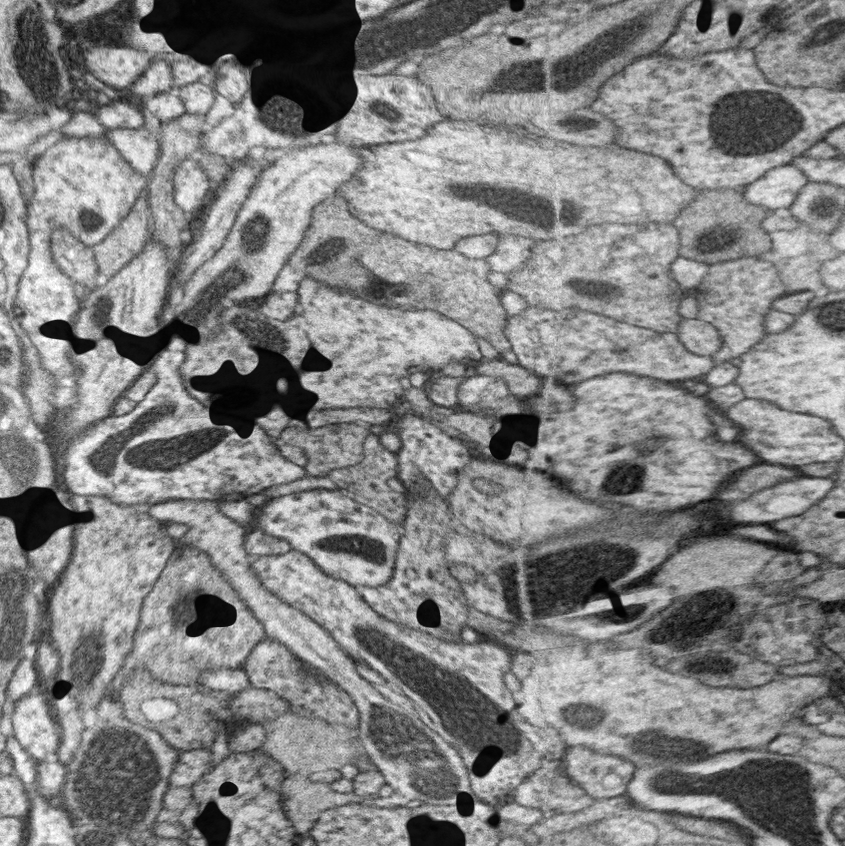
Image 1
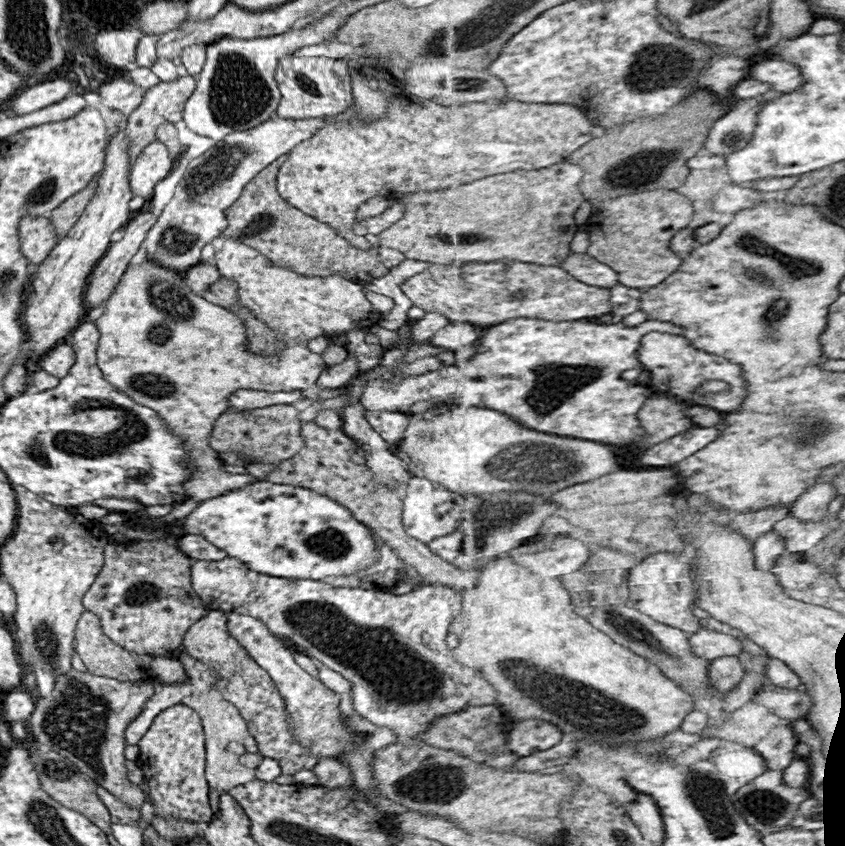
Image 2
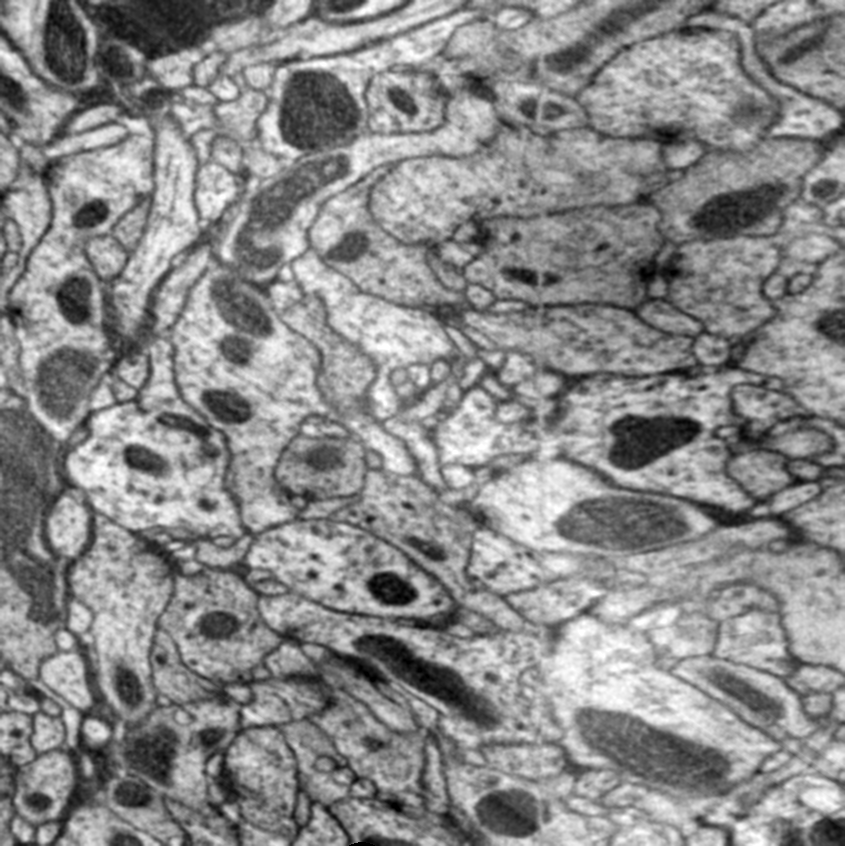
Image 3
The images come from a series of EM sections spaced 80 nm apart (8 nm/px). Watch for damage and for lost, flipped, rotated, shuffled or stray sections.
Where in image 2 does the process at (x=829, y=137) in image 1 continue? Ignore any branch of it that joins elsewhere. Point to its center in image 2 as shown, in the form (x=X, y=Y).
(x=782, y=76)

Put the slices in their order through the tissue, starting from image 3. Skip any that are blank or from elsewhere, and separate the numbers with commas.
3, 2, 1

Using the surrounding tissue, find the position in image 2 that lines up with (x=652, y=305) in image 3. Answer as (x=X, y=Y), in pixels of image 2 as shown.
(x=568, y=255)

